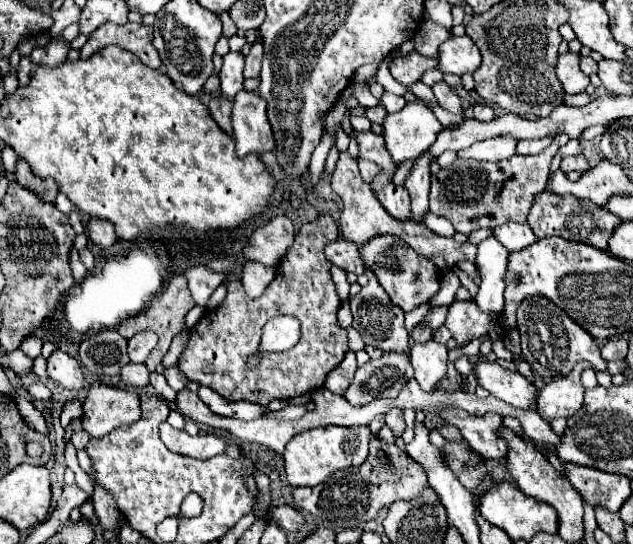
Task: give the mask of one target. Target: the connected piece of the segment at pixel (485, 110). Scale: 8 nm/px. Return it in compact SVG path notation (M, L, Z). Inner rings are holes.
M476 103L476 105L474 105L474 117L476 117L478 121L492 121L492 119L496 117L496 113L494 113L494 109L492 109L490 105L486 105L486 103Z

